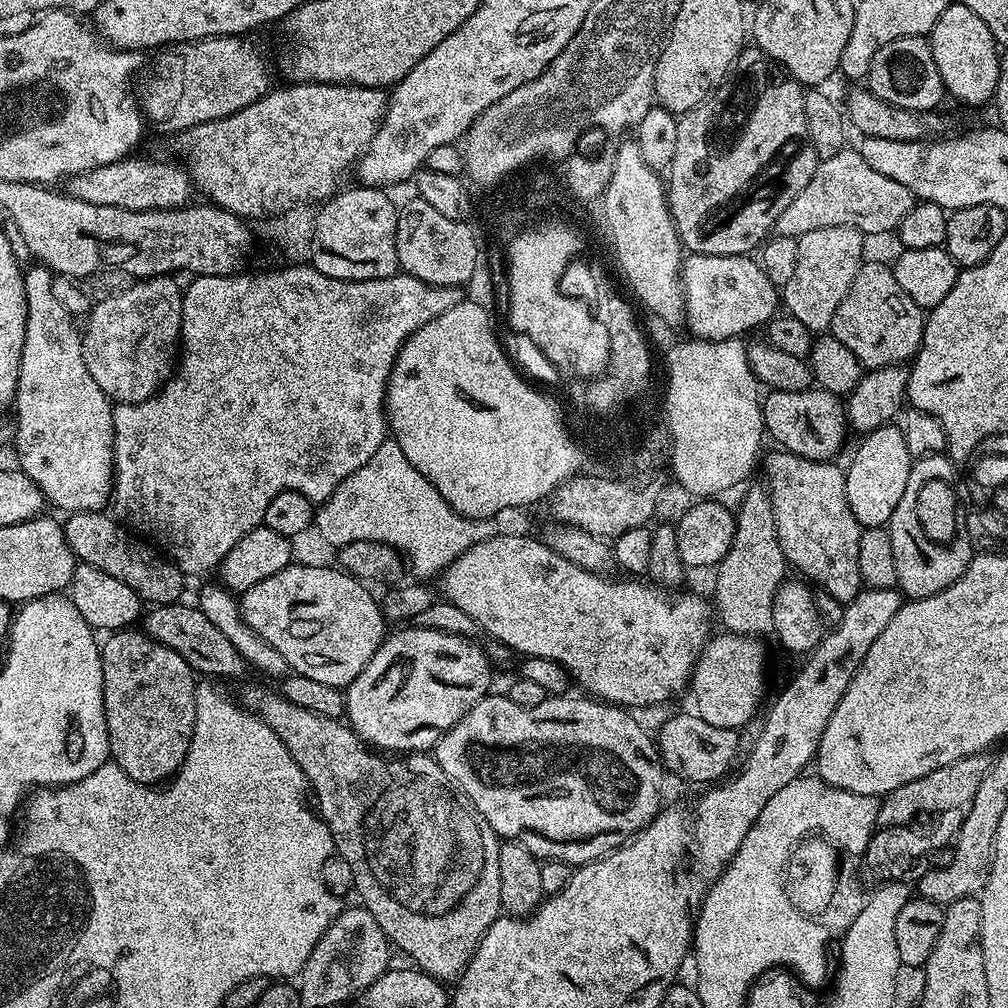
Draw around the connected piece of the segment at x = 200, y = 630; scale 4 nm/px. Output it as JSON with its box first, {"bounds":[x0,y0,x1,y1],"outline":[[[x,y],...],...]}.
{"bounds":[143,603,249,680],"outline":[[[184,603],[155,605],[151,609],[152,613],[143,617],[143,631],[147,632],[150,638],[162,642],[162,646],[170,646],[174,654],[182,654],[193,672],[201,677],[221,676],[224,680],[232,680],[244,671],[248,672],[249,664],[242,658],[242,654],[238,654],[238,650],[234,650],[233,644],[223,636],[222,630],[218,630],[218,626],[214,626],[214,622],[210,622],[210,618],[202,614],[199,606],[192,605],[191,608]]]}

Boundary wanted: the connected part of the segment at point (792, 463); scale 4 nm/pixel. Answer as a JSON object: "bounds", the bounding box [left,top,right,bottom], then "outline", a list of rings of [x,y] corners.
{"bounds":[764,451,862,604],"outline":[[[775,451],[765,458],[764,472],[768,475],[766,487],[784,559],[819,591],[849,604],[862,591],[858,570],[858,538],[862,529],[850,510],[850,502],[846,502],[845,469],[836,462],[807,460],[792,452]]]}

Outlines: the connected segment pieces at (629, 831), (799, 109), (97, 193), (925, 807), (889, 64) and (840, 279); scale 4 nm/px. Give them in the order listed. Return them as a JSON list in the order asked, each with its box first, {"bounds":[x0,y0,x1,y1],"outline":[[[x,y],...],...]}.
[{"bounds":[434,694,662,866],"outline":[[[489,694],[436,743],[434,758],[497,837],[517,840],[541,862],[557,860],[579,866],[608,855],[608,836],[628,838],[643,832],[662,811],[662,761],[657,741],[648,737],[631,711],[596,698],[572,695],[552,694],[538,706],[518,706],[507,695]]]},{"bounds":[666,46,818,256],"outline":[[[748,46],[736,60],[734,71],[716,89],[714,99],[679,117],[674,162],[666,169],[666,191],[680,243],[689,253],[697,256],[755,253],[775,229],[778,214],[806,190],[806,182],[814,178],[818,157],[808,141],[804,93],[802,85],[775,60],[759,48]]]},{"bounds":[66,158,194,212],"outline":[[[125,158],[118,162],[110,162],[106,166],[98,166],[94,170],[89,172],[83,172],[77,176],[70,176],[66,181],[66,191],[69,196],[78,198],[82,202],[94,202],[94,206],[114,206],[115,208],[121,208],[122,210],[134,210],[135,212],[145,212],[146,210],[158,210],[159,208],[182,208],[189,203],[188,195],[194,192],[194,183],[192,177],[188,174],[188,169],[183,163],[170,164],[166,160],[132,160],[136,158]]]},{"bounds":[876,754,989,834],"outline":[[[984,754],[967,756],[958,762],[950,762],[950,766],[942,766],[942,770],[934,770],[930,774],[888,793],[880,805],[876,825],[903,826],[922,817],[933,820],[937,816],[944,816],[944,827],[953,834],[959,832],[964,815],[970,814],[974,793],[978,791],[978,786],[982,783],[989,763],[989,757]]]},{"bounds":[866,36,945,112],"outline":[[[922,36],[898,38],[878,54],[874,54],[872,65],[866,77],[867,87],[878,98],[896,108],[909,108],[915,112],[930,112],[939,109],[940,99],[945,99],[944,83],[934,66],[931,43]]]},{"bounds":[782,226,865,334],"outline":[[[822,226],[822,230],[810,230],[810,234],[798,237],[798,262],[790,282],[782,286],[782,304],[787,315],[798,318],[813,334],[824,334],[831,329],[834,314],[842,306],[850,282],[854,282],[854,274],[865,263],[864,235],[850,226]]]}]

